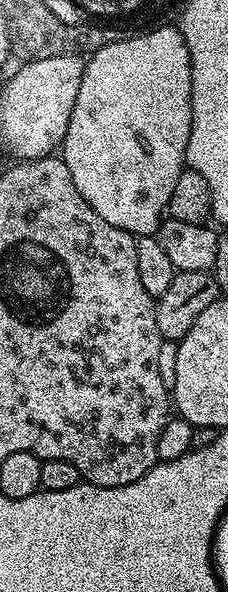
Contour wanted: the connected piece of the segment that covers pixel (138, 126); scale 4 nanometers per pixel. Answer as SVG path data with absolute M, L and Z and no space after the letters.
M159 27L126 35L85 60L83 82L79 82L79 95L63 141L65 165L87 206L103 222L119 226L119 230L127 230L135 237L152 236L161 227L171 190L175 190L175 182L179 182L179 174L186 167L185 151L191 134L191 58L187 42L180 27Z

